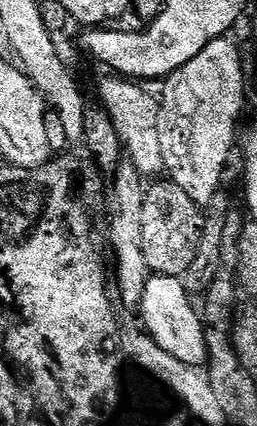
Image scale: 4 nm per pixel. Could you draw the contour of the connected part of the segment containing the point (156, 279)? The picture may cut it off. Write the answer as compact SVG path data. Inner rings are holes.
M152 274L149 277L144 295L138 307L139 313L144 313L143 329L147 337L159 345L164 352L176 357L180 361L199 363L205 357L205 335L201 315L196 315L192 307L189 291L185 290L180 278L171 278L165 274ZM200 358L200 361L198 361Z

